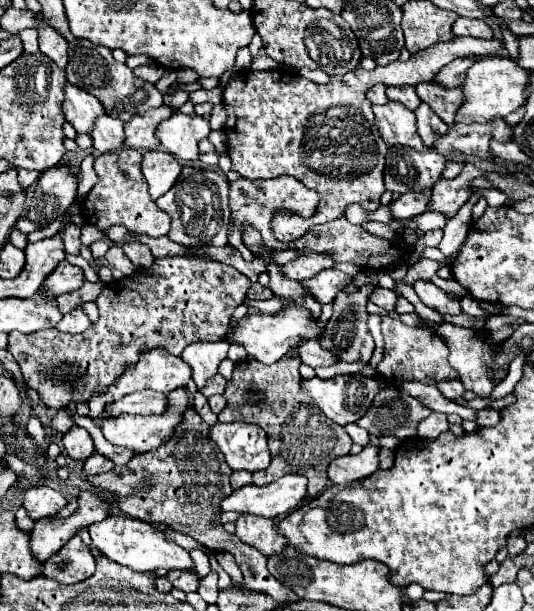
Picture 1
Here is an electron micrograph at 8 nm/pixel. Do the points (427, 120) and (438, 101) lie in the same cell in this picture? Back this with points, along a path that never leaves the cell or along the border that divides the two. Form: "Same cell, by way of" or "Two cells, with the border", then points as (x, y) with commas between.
Two cells, with the border (421, 102), (428, 104), (438, 118), (451, 125)

